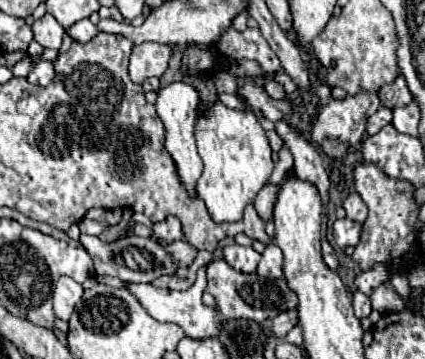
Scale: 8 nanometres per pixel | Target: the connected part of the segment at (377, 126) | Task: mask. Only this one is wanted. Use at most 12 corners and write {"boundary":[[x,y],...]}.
{"boundary":[[378,108],[368,118],[366,132],[372,136],[392,122],[390,108]]}

